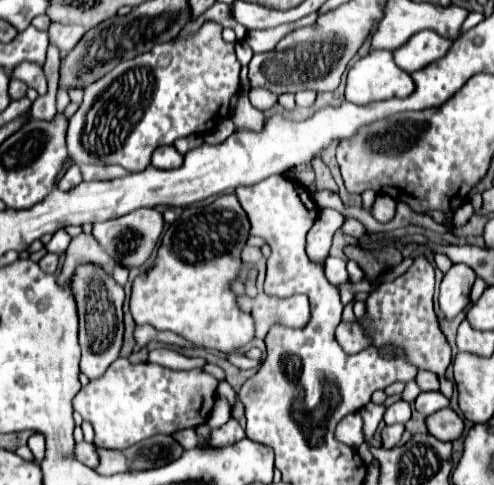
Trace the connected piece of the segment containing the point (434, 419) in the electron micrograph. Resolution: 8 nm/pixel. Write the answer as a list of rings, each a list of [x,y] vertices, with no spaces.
[[[446,407],[426,417],[426,429],[440,441],[454,441],[462,435],[462,419],[456,415],[454,409]]]

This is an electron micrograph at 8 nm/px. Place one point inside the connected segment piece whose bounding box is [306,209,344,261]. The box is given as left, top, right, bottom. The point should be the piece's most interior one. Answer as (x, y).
(320, 236)

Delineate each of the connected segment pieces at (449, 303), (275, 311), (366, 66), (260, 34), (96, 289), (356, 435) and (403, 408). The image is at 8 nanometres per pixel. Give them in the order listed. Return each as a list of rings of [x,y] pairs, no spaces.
[[[454,263],[440,283],[440,307],[448,319],[454,319],[460,311],[470,305],[470,289],[474,285],[476,273],[464,265]]]
[[[260,293],[254,299],[246,295],[236,295],[236,301],[242,311],[248,311],[252,315],[258,339],[264,339],[264,329],[272,323],[292,327],[292,323],[308,323],[310,319],[310,307],[304,295],[294,295],[290,299],[274,299],[264,293]]]
[[[372,51],[370,55],[362,57],[354,63],[354,67],[348,71],[348,83],[346,83],[346,99],[356,105],[368,105],[372,101],[392,99],[392,97],[408,97],[416,89],[412,77],[402,71],[390,51]]]
[[[312,13],[312,15],[306,15],[294,23],[284,23],[280,27],[272,27],[268,31],[248,31],[246,35],[246,43],[252,47],[254,53],[266,53],[266,51],[272,51],[276,47],[276,43],[288,35],[290,31],[298,29],[298,27],[306,27],[306,25],[312,25],[316,23],[318,19],[318,13]]]
[[[84,263],[74,269],[72,275],[72,295],[76,295],[76,309],[78,309],[78,343],[82,349],[80,371],[88,379],[100,377],[108,365],[118,357],[122,347],[122,303],[124,303],[124,289],[106,273],[104,267]]]
[[[358,413],[346,415],[340,421],[340,427],[336,427],[336,439],[340,443],[348,443],[350,447],[358,447],[362,443],[362,417]]]
[[[396,401],[392,403],[386,413],[384,413],[384,421],[386,425],[394,425],[394,423],[406,423],[410,419],[410,403],[406,401]]]

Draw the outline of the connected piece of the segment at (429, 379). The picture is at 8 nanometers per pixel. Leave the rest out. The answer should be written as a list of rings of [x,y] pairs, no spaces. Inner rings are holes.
[[[418,371],[414,379],[420,387],[420,391],[438,391],[438,377],[430,371]]]

